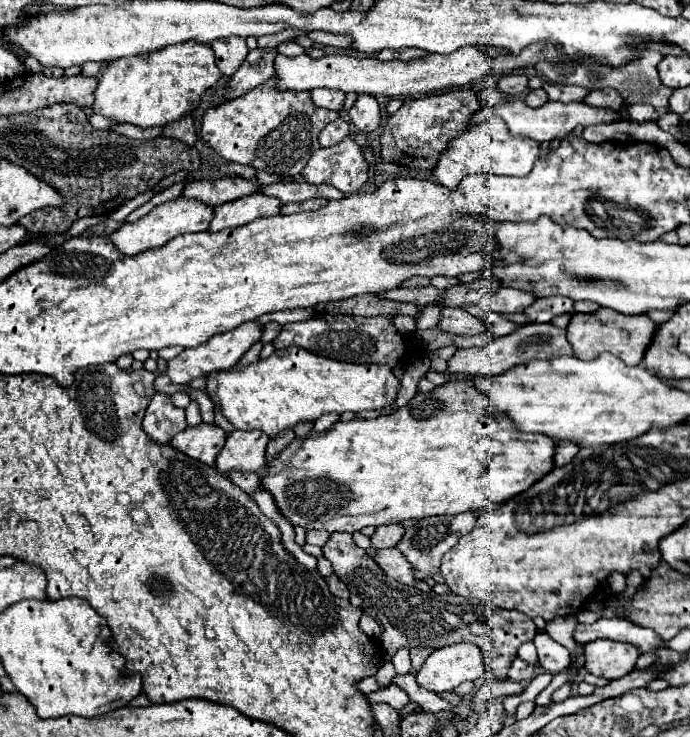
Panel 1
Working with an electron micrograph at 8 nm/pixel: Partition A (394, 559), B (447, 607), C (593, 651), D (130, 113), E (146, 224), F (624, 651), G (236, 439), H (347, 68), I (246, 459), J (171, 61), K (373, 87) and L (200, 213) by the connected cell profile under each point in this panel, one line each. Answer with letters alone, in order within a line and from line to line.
A
B
C F
D J
E L
G I
H K

